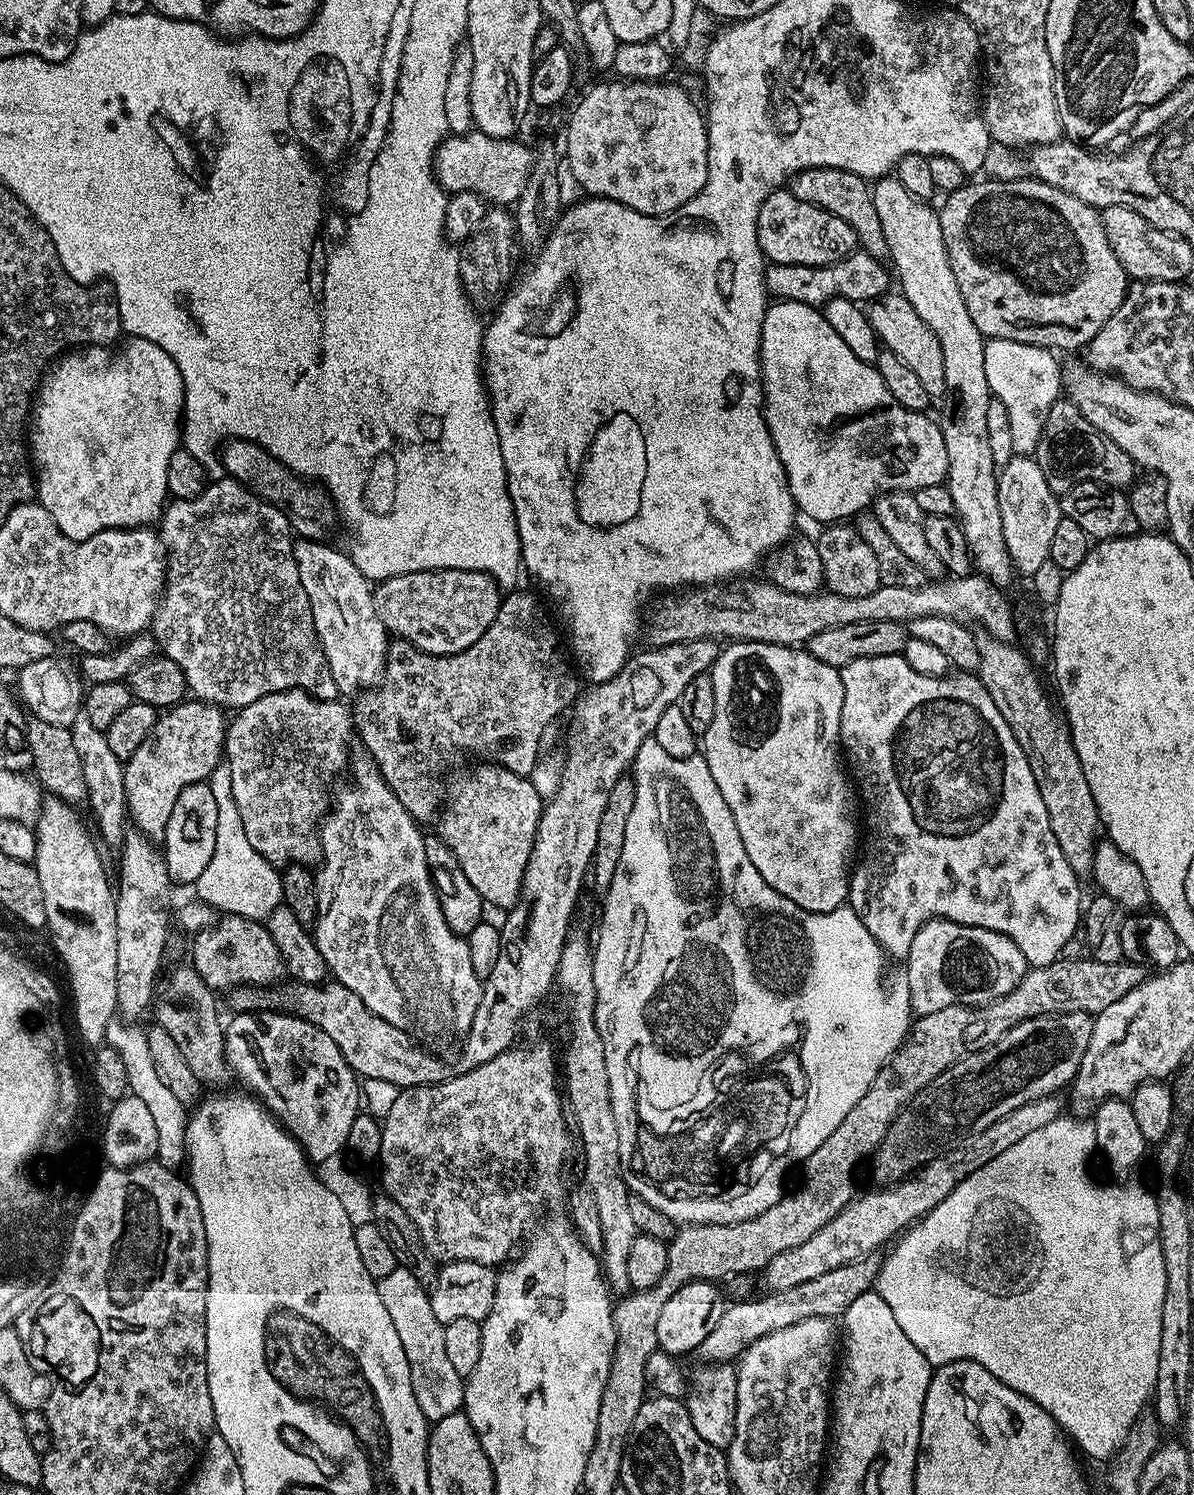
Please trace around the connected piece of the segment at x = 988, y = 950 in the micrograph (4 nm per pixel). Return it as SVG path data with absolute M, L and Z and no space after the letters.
M927 920L920 927L918 934L914 934L914 942L910 942L907 964L906 983L912 1011L917 1017L934 1014L934 1010L946 1010L946 1006L955 1004L965 1004L968 1008L993 1004L998 998L1010 994L1010 990L1014 990L1014 986L1022 982L1030 967L1022 950L1018 950L1018 946L1010 942L1010 938L994 930L966 926L949 920Z

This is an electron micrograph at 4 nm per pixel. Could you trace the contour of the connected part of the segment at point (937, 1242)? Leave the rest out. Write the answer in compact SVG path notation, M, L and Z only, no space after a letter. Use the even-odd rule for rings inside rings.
M1062 1114L1050 1122L1050 1126L1042 1126L1042 1130L1034 1130L1034 1134L1022 1138L1022 1142L1014 1142L1010 1150L1002 1150L992 1164L979 1168L973 1179L963 1180L941 1204L926 1213L923 1220L917 1220L907 1229L891 1245L892 1253L883 1257L874 1290L886 1306L892 1307L902 1334L922 1350L928 1364L939 1366L969 1360L986 1366L998 1382L1010 1386L1010 1390L1018 1390L1018 1394L1030 1398L1030 1402L1056 1419L1064 1435L1081 1453L1084 1451L1092 1460L1108 1462L1124 1445L1133 1424L1141 1419L1143 1412L1140 1411L1149 1407L1156 1390L1162 1302L1166 1299L1166 1262L1162 1258L1155 1191L1140 1184L1124 1184L1128 1182L1099 1184L1092 1177L1092 1155L1095 1157L1098 1149L1091 1119L1074 1120L1068 1115Z

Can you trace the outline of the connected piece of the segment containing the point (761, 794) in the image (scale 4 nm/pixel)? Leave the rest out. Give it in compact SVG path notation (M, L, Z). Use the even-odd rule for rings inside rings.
M745 640L729 643L725 648L728 649L725 652L723 649L717 655L710 669L714 682L714 722L710 722L710 730L706 730L702 737L702 755L706 766L710 766L710 774L714 774L714 782L718 782L718 790L722 790L722 798L726 798L726 806L730 806L730 814L734 814L734 826L738 834L742 834L742 846L746 854L750 854L750 862L754 862L758 874L762 874L762 878L766 878L766 882L774 886L778 894L790 898L790 902L794 902L794 906L798 906L804 912L832 912L836 908L845 907L850 869L854 864L852 855L856 852L858 796L842 763L840 719L844 691L840 669L826 666L826 662L818 662L818 658L814 658L800 646Z

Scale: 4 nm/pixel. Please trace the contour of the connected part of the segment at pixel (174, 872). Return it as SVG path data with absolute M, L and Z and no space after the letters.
M207 782L191 784L178 794L178 802L174 802L174 814L166 826L166 834L162 841L162 851L166 870L173 882L188 880L195 882L210 866L214 859L214 841L218 830L218 806L212 801L212 791Z

